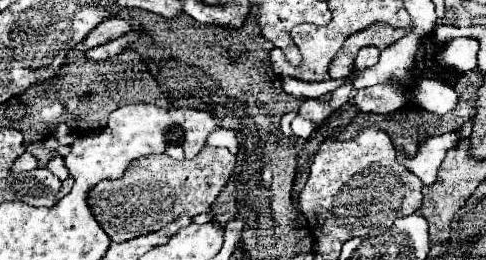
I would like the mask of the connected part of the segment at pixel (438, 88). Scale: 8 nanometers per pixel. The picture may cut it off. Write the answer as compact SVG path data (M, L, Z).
M424 78L413 90L419 107L443 115L457 105L458 95L453 86L436 79Z

